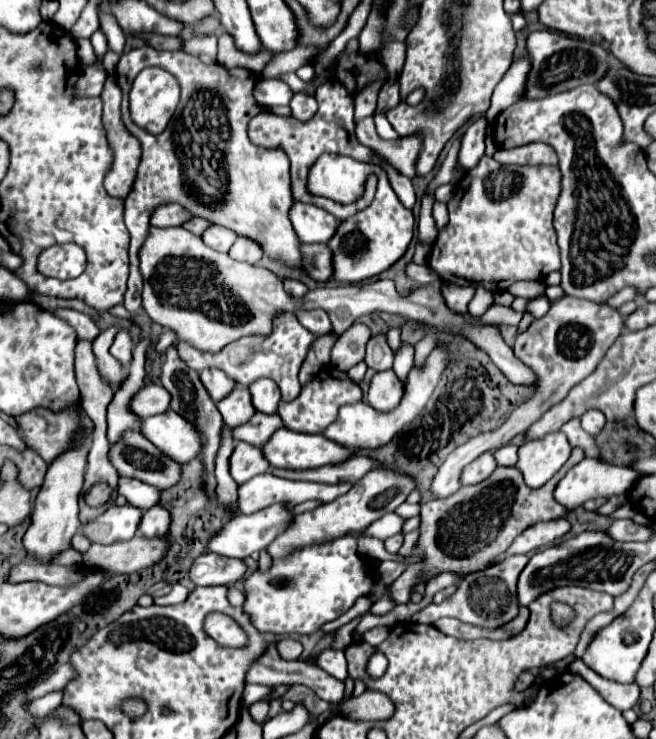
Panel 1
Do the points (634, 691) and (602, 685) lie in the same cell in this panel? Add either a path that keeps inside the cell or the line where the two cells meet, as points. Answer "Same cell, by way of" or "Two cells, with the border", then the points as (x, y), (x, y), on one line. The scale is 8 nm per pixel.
Same cell, by way of (620, 697)

